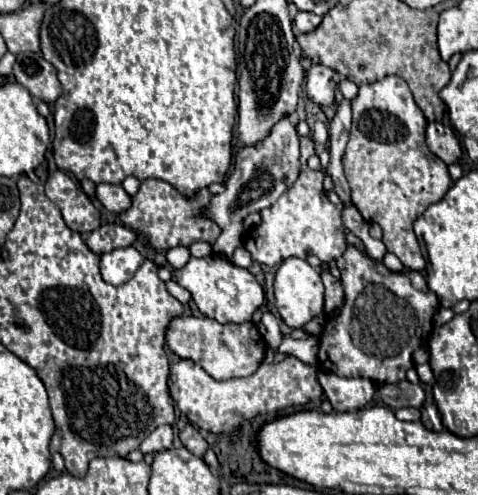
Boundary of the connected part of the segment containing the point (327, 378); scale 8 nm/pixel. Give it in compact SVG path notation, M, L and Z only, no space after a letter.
M318 371L318 381L336 411L360 409L370 403L376 391L370 379L344 379L330 371Z

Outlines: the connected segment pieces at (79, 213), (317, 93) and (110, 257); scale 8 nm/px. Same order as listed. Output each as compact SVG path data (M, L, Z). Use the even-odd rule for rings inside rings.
M54 171L46 179L46 195L60 207L62 217L72 231L88 235L100 227L98 209L68 173Z
M312 63L306 75L306 95L312 103L320 107L328 107L334 103L334 93L338 87L338 73L322 63Z
M134 247L114 249L112 253L102 255L102 261L100 261L102 279L110 285L122 285L132 279L132 275L138 271L142 261L144 257Z

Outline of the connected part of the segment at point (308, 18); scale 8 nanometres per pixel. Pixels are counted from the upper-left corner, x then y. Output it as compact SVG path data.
M298 11L296 17L294 17L294 27L300 33L310 33L310 31L314 31L320 25L320 21L322 21L320 15L312 15L308 11Z

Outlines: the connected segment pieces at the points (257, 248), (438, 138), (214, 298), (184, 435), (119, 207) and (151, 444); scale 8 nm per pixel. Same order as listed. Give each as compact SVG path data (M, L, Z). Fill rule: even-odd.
M300 137L300 177L292 187L288 187L288 191L284 191L276 205L260 211L262 223L250 231L244 241L244 247L250 251L252 261L274 267L288 257L306 259L312 253L320 261L330 263L344 253L348 229L342 223L340 207L322 195L324 175L320 171L308 169L306 159L310 155L314 155L314 141L310 137Z
M430 123L428 125L426 143L428 143L428 149L436 157L440 157L446 165L456 163L462 155L462 147L460 147L460 141L454 135L454 131L450 127L440 125L440 123Z
M220 255L208 257L190 257L190 261L174 271L174 279L192 293L194 303L198 309L220 323L244 323L250 321L252 313L264 303L264 289L254 273L248 269L236 267L228 259L220 259Z
M186 425L186 429L180 433L180 441L182 441L182 445L190 451L190 453L194 453L196 457L202 457L204 453L206 453L206 449L208 449L208 443L204 441L204 437L200 435L200 431L194 427L194 425Z
M98 185L96 187L96 195L100 199L100 203L114 215L120 215L120 211L128 211L128 207L132 205L132 197L124 191L124 187L114 187L114 185Z
M162 425L140 445L140 451L142 453L158 453L158 451L170 449L173 446L173 441L173 428L170 425Z

